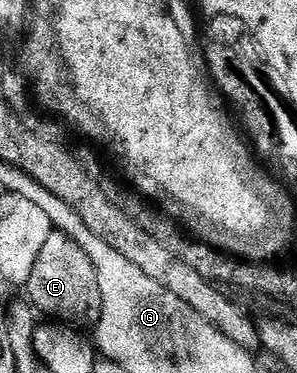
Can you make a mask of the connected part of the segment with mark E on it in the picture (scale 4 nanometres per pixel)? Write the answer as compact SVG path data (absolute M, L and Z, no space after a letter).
M52 232L34 261L26 285L28 298L49 319L73 328L91 327L100 317L103 308L102 296L99 292L98 276L90 256L82 252L82 248L70 240L70 236Z

